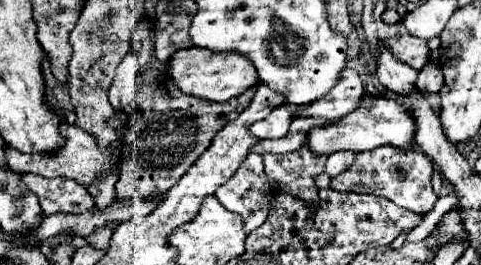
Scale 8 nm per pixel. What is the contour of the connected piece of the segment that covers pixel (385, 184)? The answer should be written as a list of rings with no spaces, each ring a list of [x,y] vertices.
[[[381,146],[379,150],[359,152],[349,170],[331,178],[331,188],[339,192],[385,196],[405,210],[427,214],[437,202],[437,196],[431,186],[431,174],[433,174],[433,162],[425,154],[413,148],[403,152],[393,146]]]

